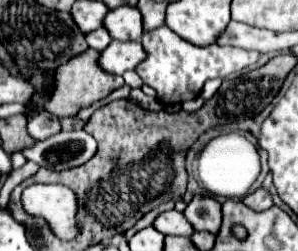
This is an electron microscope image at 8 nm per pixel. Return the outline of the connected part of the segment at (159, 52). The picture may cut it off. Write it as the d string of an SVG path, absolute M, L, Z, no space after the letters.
M159 27L143 35L143 51L145 59L135 67L137 75L145 85L157 91L157 99L163 105L175 105L189 99L195 99L205 81L215 77L227 77L231 73L241 73L245 67L255 64L259 52L236 50L229 46L213 44L205 47L189 47L179 35L175 35L169 27Z

